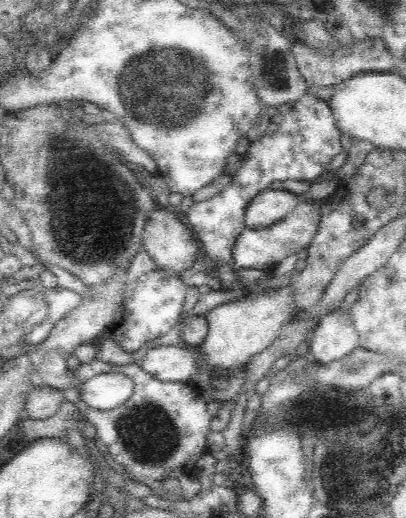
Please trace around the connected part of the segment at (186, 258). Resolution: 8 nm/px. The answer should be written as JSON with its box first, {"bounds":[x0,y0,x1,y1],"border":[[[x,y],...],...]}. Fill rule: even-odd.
{"bounds":[142,210,197,275],"border":[[[169,210],[149,211],[142,246],[159,269],[181,275],[197,261],[197,240]]]}

